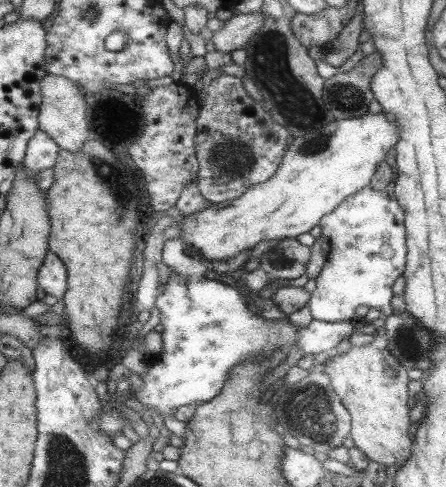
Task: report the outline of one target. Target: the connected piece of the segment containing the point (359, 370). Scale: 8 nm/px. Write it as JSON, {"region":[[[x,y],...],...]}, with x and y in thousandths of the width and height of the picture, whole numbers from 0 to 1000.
{"region":[[[818,706],[807,713],[787,710],[778,725],[756,729],[753,723],[740,725],[740,733],[724,745],[729,766],[740,780],[740,791],[751,809],[767,821],[771,836],[785,850],[785,881],[780,897],[791,903],[794,918],[809,924],[823,943],[845,951],[850,961],[865,959],[881,967],[904,959],[904,951],[922,936],[926,903],[917,891],[917,834],[913,834],[913,760],[904,756],[901,745],[874,725],[872,719],[832,715],[832,708]]]}

